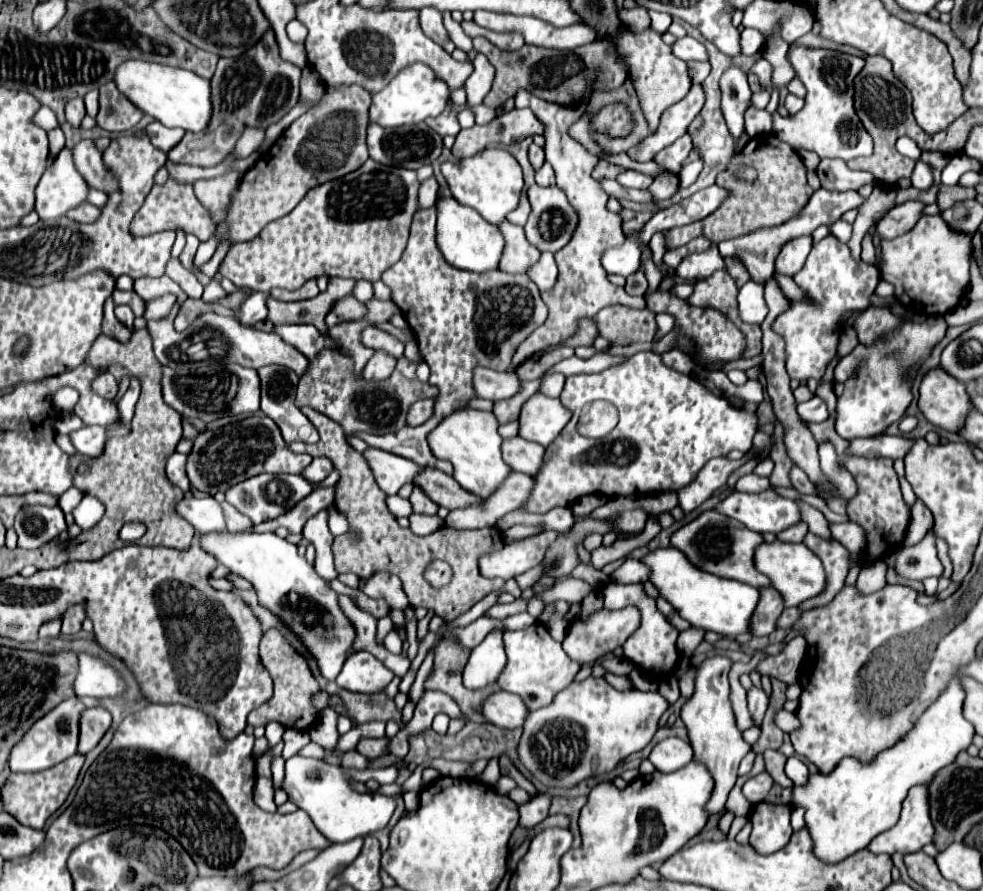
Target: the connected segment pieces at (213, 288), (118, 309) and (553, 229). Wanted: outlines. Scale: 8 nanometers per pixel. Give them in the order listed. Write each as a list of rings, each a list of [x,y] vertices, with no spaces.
[[[212,278],[211,282],[204,288],[202,300],[213,301],[213,300],[222,298],[225,295],[226,295],[226,292],[221,287],[220,282],[217,281],[215,278]]]
[[[115,306],[115,316],[117,316],[117,320],[119,320],[121,324],[125,324],[127,328],[133,328],[135,316],[133,316],[133,312],[131,312],[129,306]]]
[[[533,184],[527,190],[527,198],[531,204],[531,214],[529,220],[525,224],[525,238],[529,240],[529,244],[533,244],[539,252],[559,252],[573,236],[573,230],[577,226],[577,214],[571,208],[571,204],[567,202],[565,194],[557,188],[557,186],[549,186],[549,188],[541,188],[537,184]]]

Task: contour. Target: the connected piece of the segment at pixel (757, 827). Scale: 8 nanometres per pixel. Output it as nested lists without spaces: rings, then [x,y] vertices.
[[[765,800],[757,802],[749,812],[749,820],[753,824],[753,832],[749,838],[751,848],[755,848],[755,852],[763,856],[781,850],[793,834],[789,824],[791,812],[793,806],[769,804]]]

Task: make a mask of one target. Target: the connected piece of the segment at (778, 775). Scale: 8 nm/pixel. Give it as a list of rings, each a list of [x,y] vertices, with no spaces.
[[[767,750],[763,754],[765,769],[774,782],[783,788],[792,787],[793,782],[786,776],[784,766],[786,757],[778,750]]]

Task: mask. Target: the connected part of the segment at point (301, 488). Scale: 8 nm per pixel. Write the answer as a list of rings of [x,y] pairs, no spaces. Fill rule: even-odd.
[[[259,474],[229,488],[225,492],[225,500],[233,504],[241,514],[249,516],[253,524],[259,524],[287,512],[291,506],[295,506],[299,500],[303,500],[311,492],[313,492],[311,484],[299,474]]]

